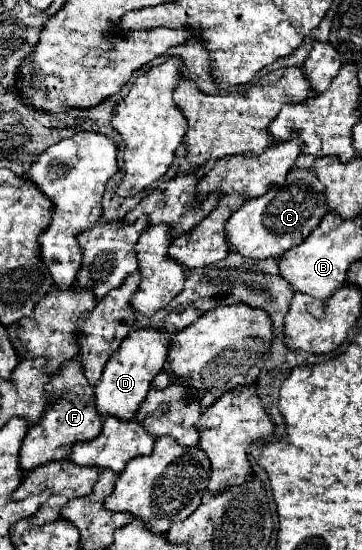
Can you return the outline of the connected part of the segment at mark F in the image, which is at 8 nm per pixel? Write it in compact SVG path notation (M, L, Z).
M80 358L64 362L60 372L54 374L52 380L46 384L46 392L54 396L54 404L40 418L40 422L28 430L28 434L22 442L20 466L26 472L44 462L50 462L50 460L66 460L76 442L92 440L102 432L104 420L94 404L94 386L88 384Z

